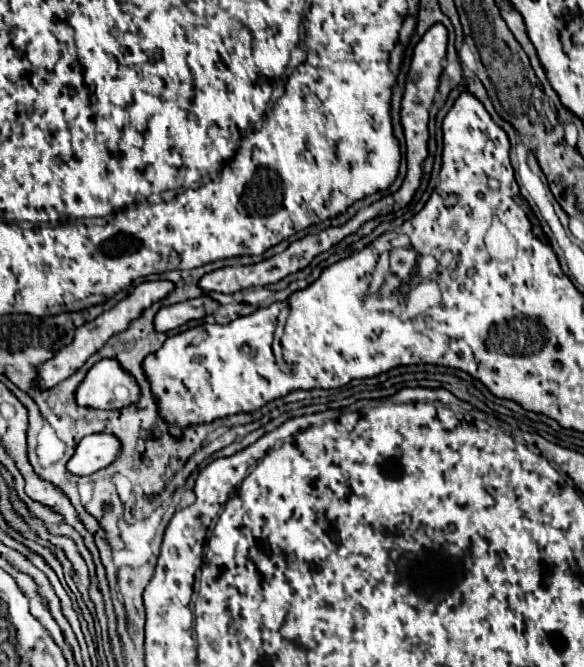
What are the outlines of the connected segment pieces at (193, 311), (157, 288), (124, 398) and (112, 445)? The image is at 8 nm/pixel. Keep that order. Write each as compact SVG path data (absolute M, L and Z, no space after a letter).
M202 295L198 299L190 299L190 301L182 301L176 305L160 307L160 311L154 317L154 329L160 333L168 333L172 329L186 325L188 321L202 319L204 315L208 315L216 309L218 309L218 303L214 299L210 299L208 295Z
M144 281L140 285L134 287L134 291L124 297L120 303L116 303L112 309L104 311L102 315L98 315L94 321L84 323L82 327L76 329L76 337L72 339L72 343L68 343L64 349L60 349L60 353L56 353L56 357L50 357L48 361L44 361L44 365L40 365L40 377L36 377L36 389L52 389L52 385L58 385L60 381L64 381L66 377L70 377L78 367L84 365L84 361L96 353L112 335L124 331L136 317L140 317L140 313L144 309L148 309L152 303L164 299L170 291L174 289L174 285L170 281Z
M102 359L96 365L92 365L84 375L84 381L76 387L76 403L80 407L90 407L90 409L122 409L136 403L138 397L140 389L134 377L126 373L114 359Z
M98 433L84 437L70 461L66 463L66 471L72 475L92 475L104 467L108 467L120 453L120 441L114 435Z

